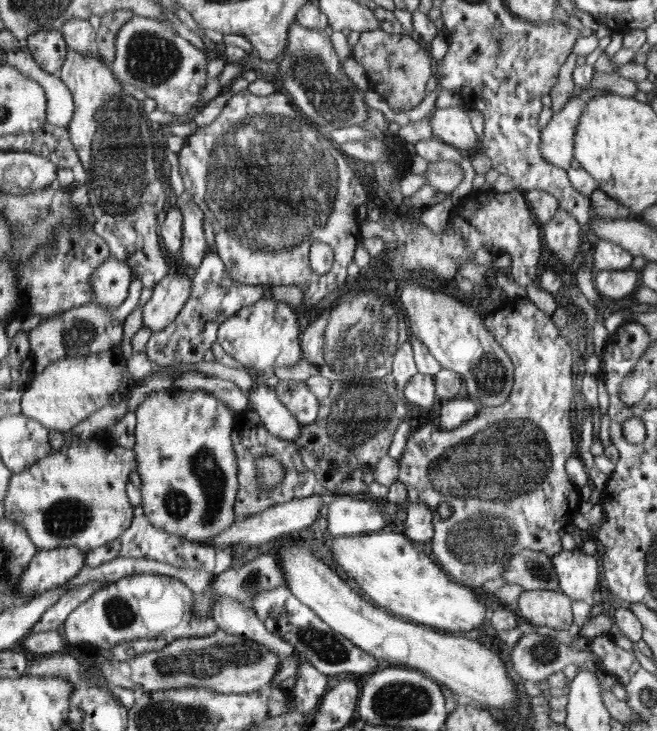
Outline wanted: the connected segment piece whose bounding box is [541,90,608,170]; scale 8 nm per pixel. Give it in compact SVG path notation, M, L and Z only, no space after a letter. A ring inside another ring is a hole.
M584 90L582 94L572 96L569 102L554 113L549 123L541 129L542 158L548 164L568 170L574 160L574 135L578 128L578 119L582 117L582 109L596 96L606 96L608 93Z

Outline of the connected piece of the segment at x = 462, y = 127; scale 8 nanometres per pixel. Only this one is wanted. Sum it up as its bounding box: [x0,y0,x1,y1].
[431,108,481,154]

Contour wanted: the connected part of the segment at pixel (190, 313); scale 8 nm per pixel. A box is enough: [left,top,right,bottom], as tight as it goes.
[145,251,267,368]

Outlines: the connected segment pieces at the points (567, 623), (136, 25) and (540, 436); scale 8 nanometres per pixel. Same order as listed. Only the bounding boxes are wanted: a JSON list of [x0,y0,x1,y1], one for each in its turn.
[[516,590,572,631],[110,16,208,120],[397,297,582,588]]

